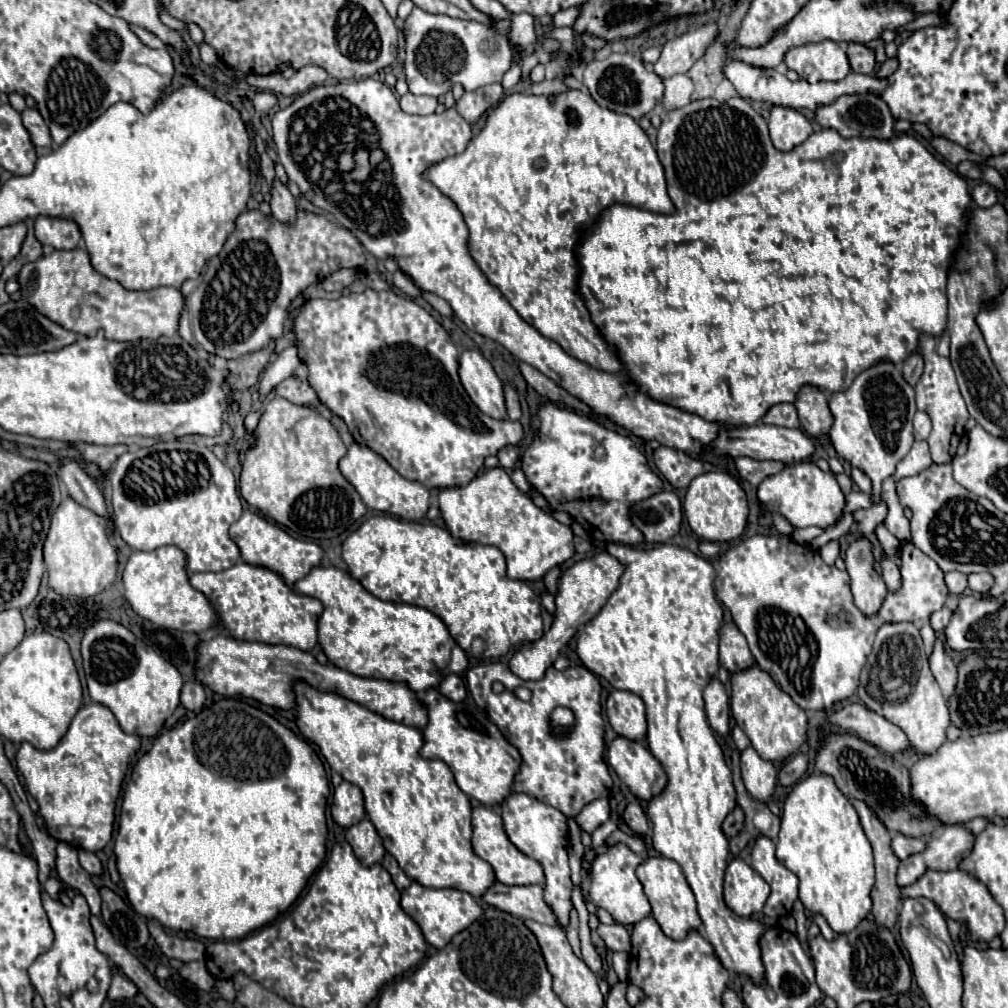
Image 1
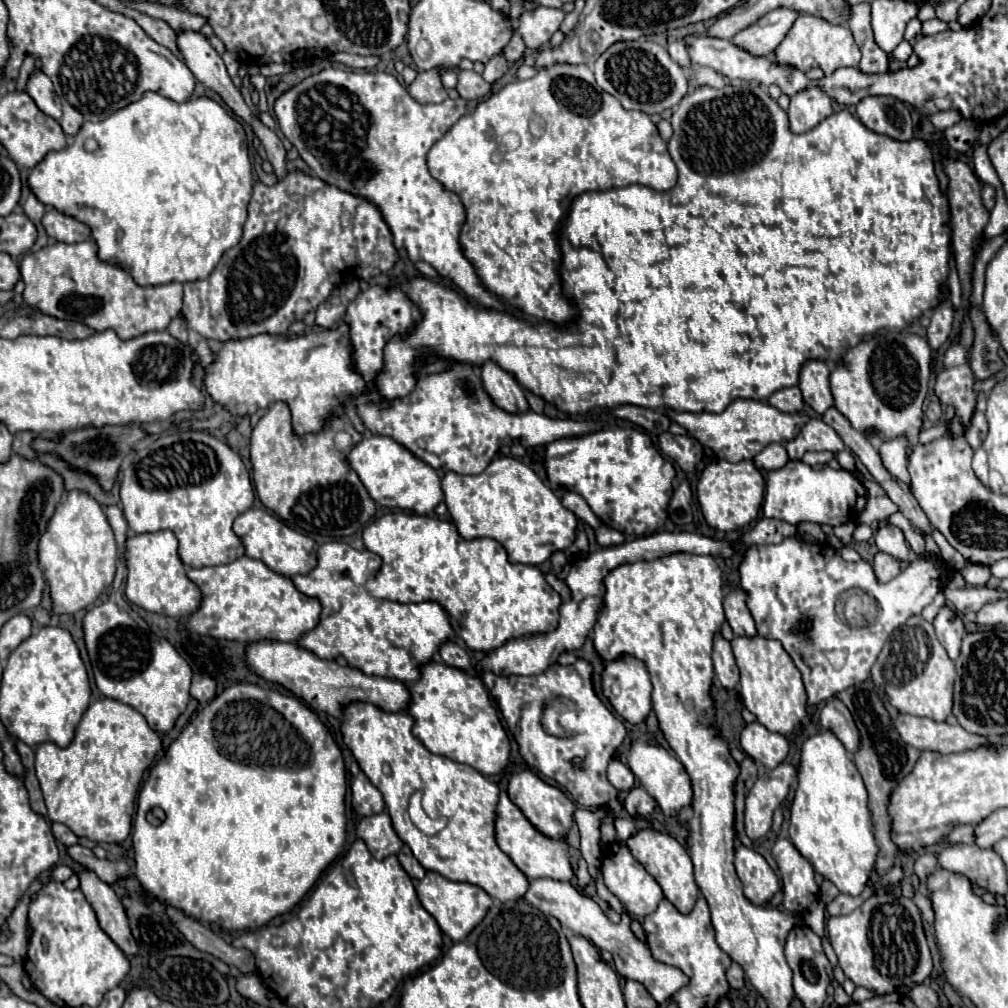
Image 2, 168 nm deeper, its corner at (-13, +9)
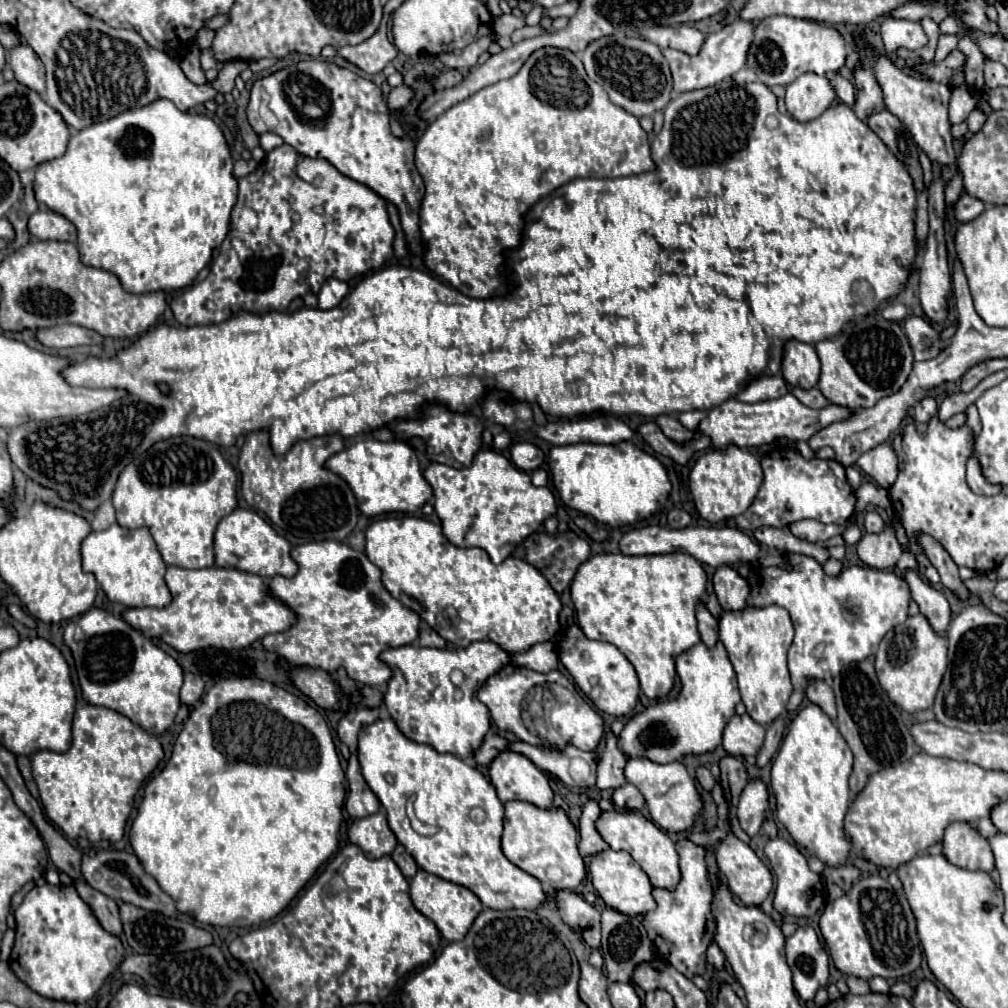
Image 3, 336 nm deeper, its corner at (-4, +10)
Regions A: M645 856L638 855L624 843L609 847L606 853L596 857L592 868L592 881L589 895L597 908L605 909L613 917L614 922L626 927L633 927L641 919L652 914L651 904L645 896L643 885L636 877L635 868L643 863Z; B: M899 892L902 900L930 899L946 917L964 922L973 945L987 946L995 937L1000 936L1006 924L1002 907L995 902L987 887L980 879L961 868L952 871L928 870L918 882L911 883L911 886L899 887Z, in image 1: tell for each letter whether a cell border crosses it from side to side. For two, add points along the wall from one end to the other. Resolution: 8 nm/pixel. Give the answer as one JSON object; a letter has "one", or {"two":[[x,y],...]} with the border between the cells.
{"A":"one","B":"one"}

